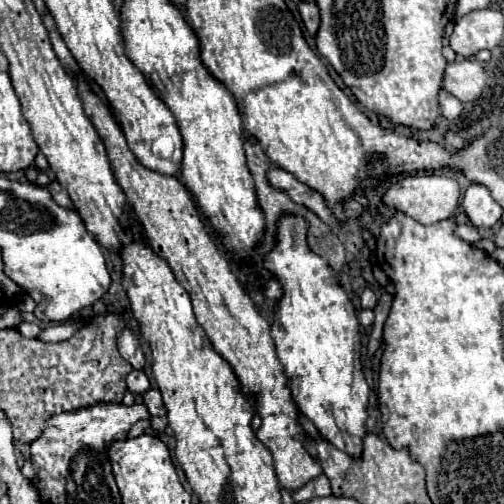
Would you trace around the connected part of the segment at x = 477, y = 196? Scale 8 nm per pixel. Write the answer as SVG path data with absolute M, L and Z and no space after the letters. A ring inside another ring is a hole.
M471 184L463 196L463 210L477 228L491 228L501 220L503 208L481 184Z

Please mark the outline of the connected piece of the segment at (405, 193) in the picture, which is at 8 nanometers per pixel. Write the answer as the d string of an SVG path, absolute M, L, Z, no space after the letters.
M441 174L405 176L397 184L389 186L389 190L383 194L381 200L385 206L395 208L395 210L415 218L421 224L435 224L439 220L447 220L453 216L453 210L459 204L459 184L453 178L447 178Z

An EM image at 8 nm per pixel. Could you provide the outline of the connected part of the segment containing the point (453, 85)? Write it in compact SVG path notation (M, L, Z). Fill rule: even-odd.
M473 58L447 64L443 76L443 88L461 102L477 100L485 88L485 82L487 74L483 66Z

